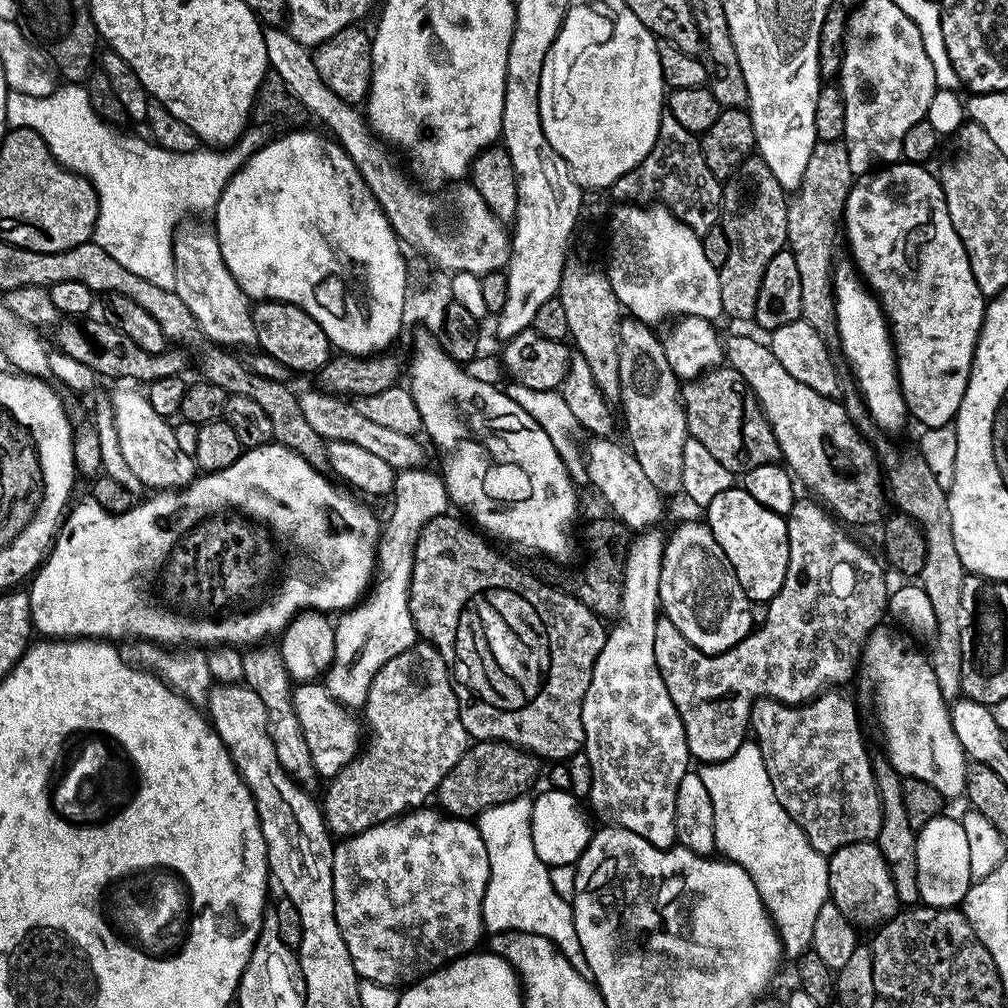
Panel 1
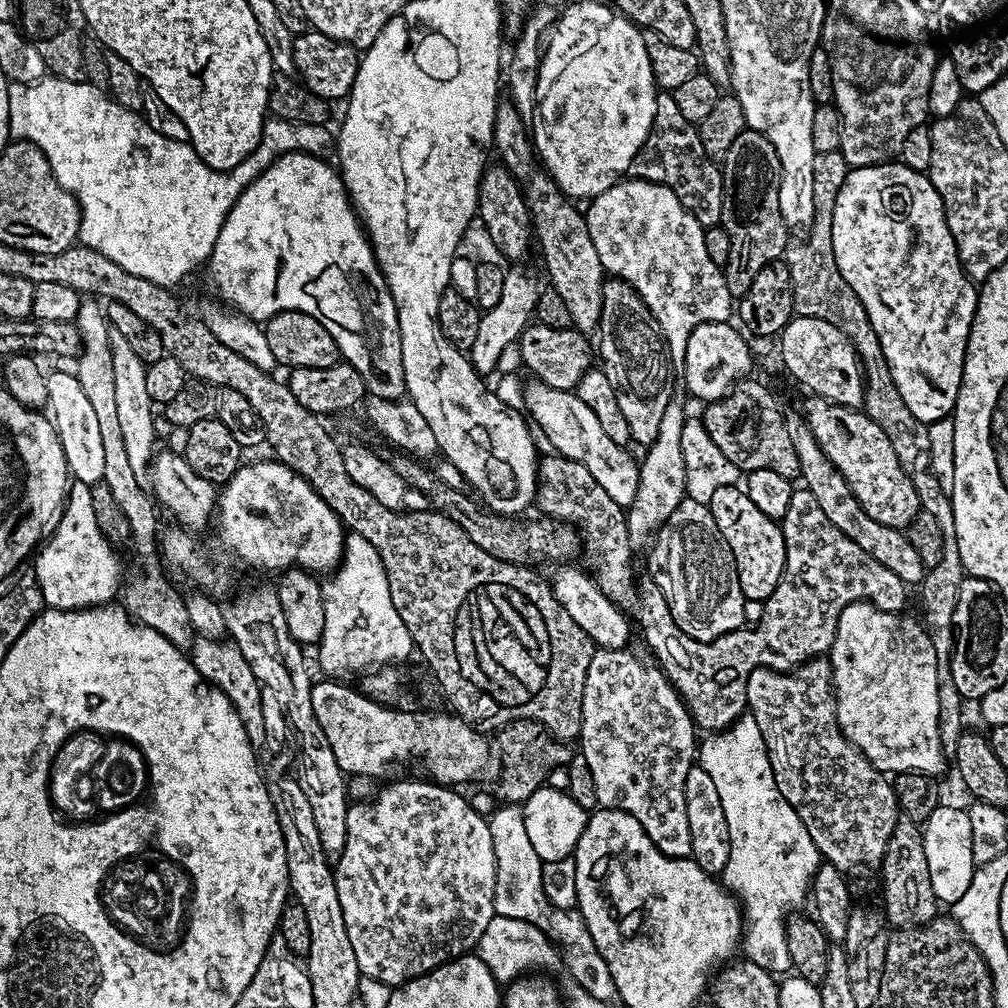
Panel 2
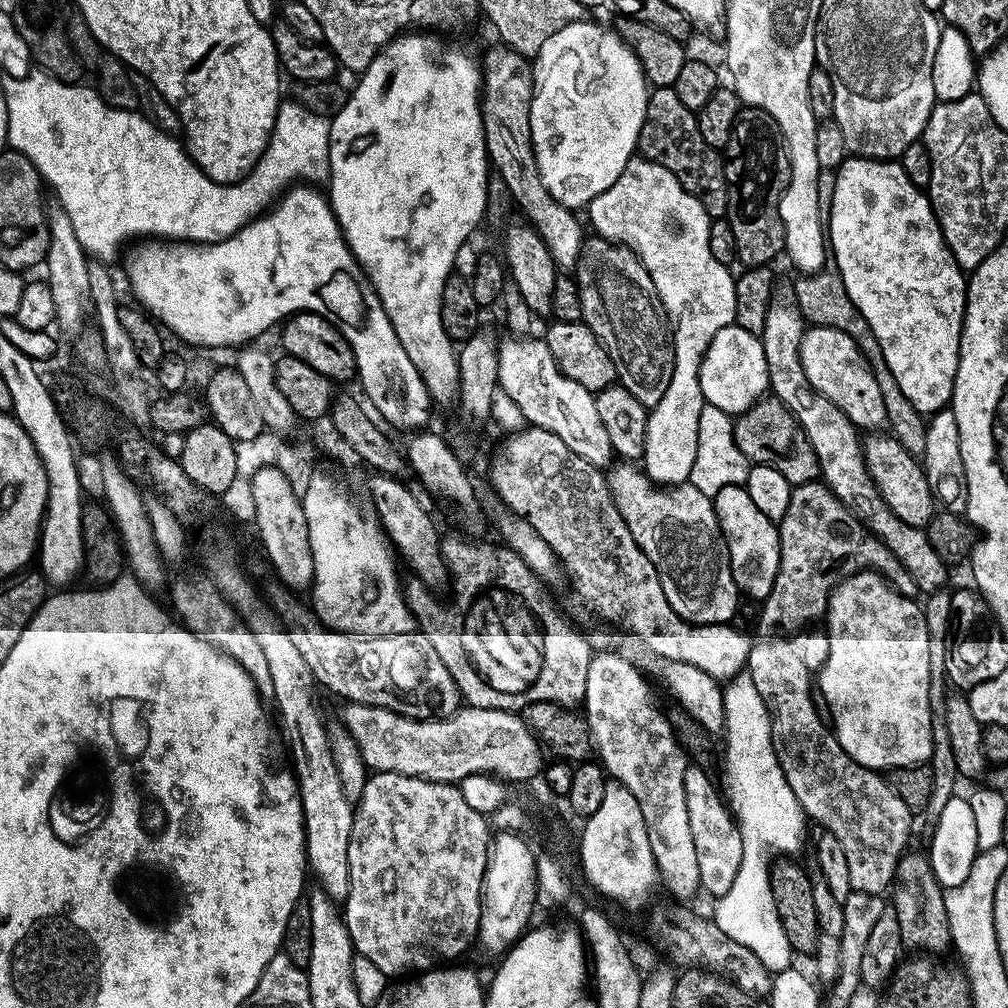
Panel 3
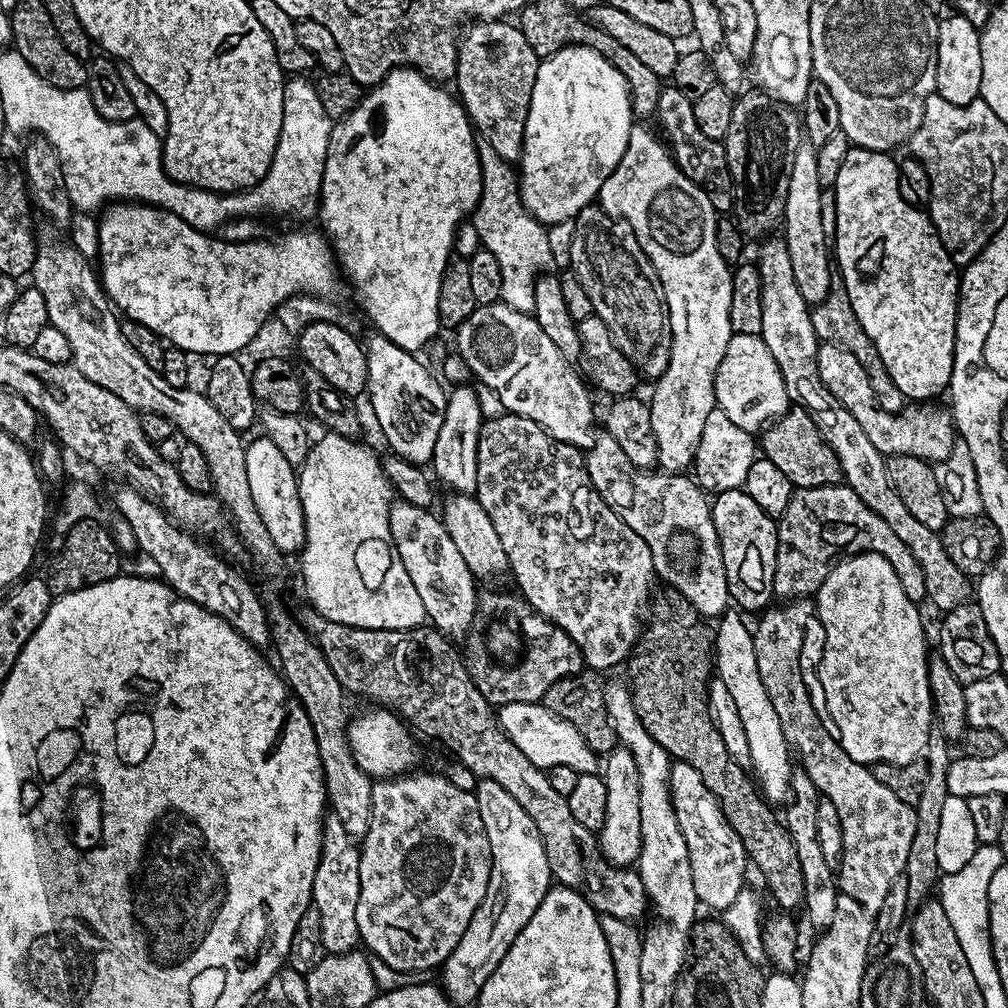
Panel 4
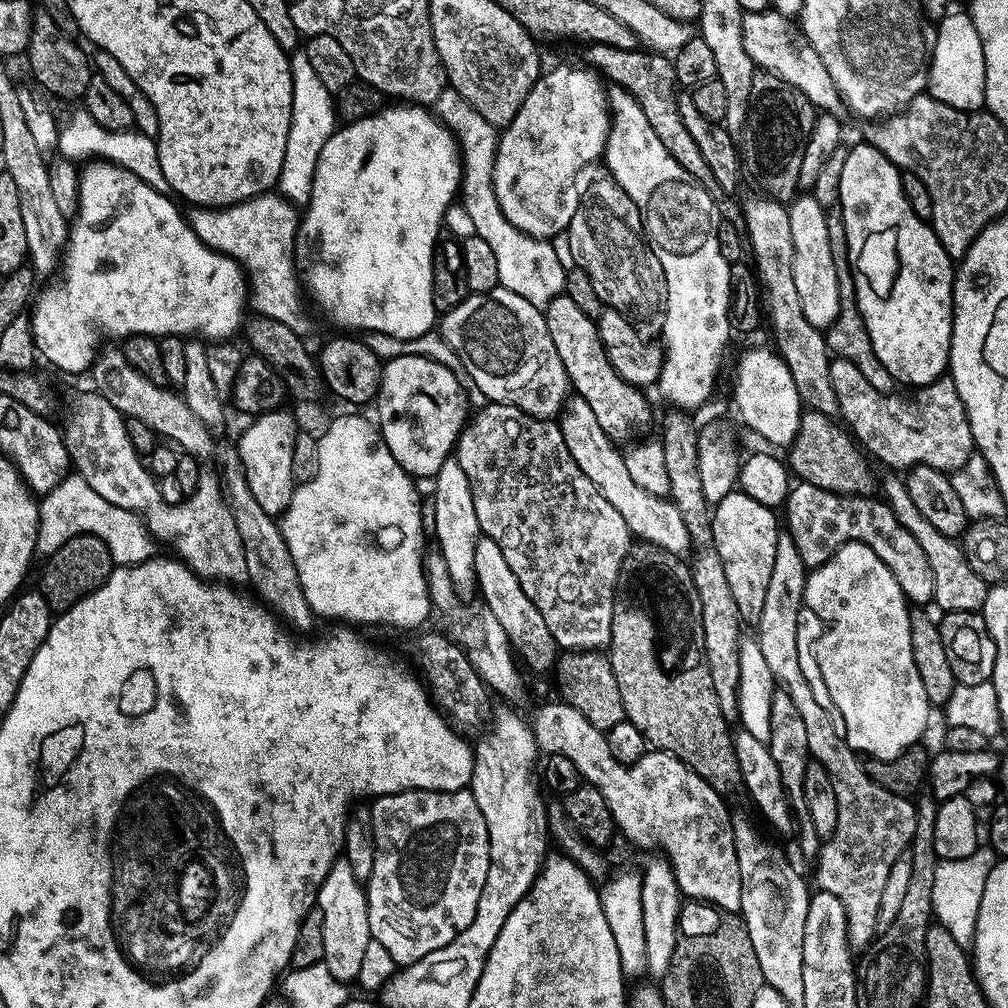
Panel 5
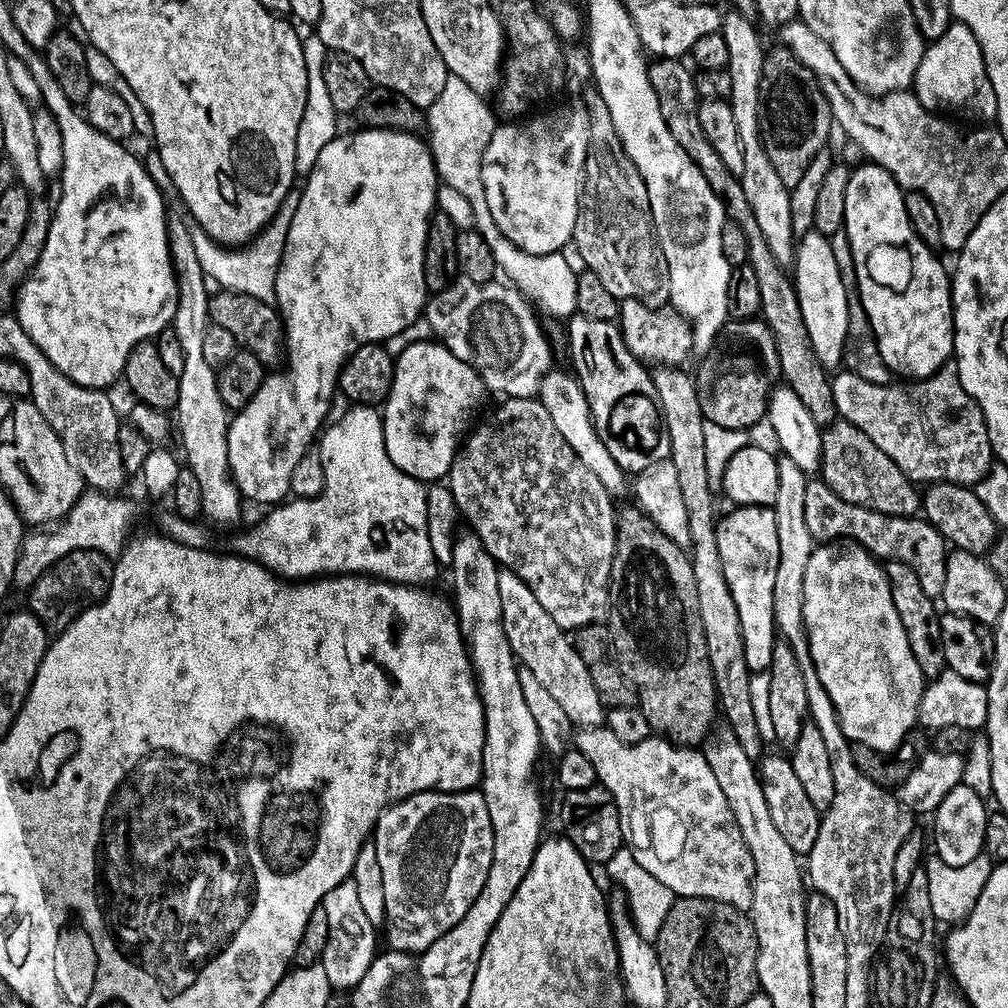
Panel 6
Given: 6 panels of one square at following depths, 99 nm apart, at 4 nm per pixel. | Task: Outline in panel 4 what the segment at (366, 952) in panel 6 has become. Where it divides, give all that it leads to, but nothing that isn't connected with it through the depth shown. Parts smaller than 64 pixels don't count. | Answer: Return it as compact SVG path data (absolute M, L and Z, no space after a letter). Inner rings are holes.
M331 814L324 818L324 837L320 847L318 870L314 874L312 904L322 918L322 942L328 954L353 951L361 943L358 930L358 862L360 850L357 841L346 834L342 822Z

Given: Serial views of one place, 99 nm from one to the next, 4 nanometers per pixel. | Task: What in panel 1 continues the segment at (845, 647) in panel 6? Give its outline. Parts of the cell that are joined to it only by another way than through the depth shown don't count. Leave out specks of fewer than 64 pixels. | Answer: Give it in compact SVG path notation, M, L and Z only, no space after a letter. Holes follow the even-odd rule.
M884 627L872 629L872 633L864 641L862 653L862 676L864 672L865 678L872 683L873 694L876 695L876 720L880 723L881 734L884 735L883 751L901 777L930 782L930 786L934 786L934 790L938 790L946 798L963 797L970 761L954 734L950 704L942 698L942 690L938 690L938 678L934 678L931 659L925 653L923 656L903 636L903 631L895 632L892 628Z

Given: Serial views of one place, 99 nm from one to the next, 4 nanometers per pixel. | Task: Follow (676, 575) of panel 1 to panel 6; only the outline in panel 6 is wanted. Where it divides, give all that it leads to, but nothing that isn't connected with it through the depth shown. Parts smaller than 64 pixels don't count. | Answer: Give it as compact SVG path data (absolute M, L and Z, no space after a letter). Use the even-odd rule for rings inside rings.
M550 370L542 378L538 399L542 402L542 406L546 406L546 414L550 414L558 434L562 434L562 438L570 442L570 450L574 450L574 454L582 458L582 466L586 466L586 470L590 470L590 474L594 474L598 482L602 482L606 491L613 497L619 498L624 492L626 474L620 469L618 462L610 458L610 450L602 446L602 438L596 436L596 428L592 425L592 415L588 409L588 399L580 389L580 381L571 371L556 371Z

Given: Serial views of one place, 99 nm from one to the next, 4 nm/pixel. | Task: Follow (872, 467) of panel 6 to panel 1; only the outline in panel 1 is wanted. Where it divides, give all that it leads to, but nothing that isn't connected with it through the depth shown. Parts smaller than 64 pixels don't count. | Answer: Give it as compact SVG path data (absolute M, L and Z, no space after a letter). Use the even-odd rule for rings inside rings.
M717 366L705 372L683 385L682 399L689 437L706 446L726 470L743 474L754 466L775 464L781 459L778 438L774 438L770 422L738 370Z

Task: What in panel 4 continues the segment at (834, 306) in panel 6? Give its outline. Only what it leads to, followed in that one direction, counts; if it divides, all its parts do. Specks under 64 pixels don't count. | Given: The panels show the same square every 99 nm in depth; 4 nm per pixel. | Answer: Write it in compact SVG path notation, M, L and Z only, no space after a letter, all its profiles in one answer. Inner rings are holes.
M802 146L796 151L794 158L794 170L790 170L790 190L784 207L784 219L782 221L782 235L790 250L790 262L794 266L794 279L798 282L798 291L802 298L815 306L826 298L830 290L830 274L834 271L834 260L830 255L830 242L826 233L822 230L822 198L820 197L822 186L818 182L818 162L816 161L816 149L811 146Z

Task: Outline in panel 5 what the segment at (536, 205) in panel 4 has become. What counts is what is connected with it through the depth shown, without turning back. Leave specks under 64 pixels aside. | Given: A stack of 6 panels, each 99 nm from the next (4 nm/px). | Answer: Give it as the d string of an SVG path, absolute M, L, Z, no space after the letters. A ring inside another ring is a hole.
M584 66L579 67L580 68L556 68L553 72L545 71L540 79L536 81L536 85L530 90L530 94L526 94L526 102L522 102L518 114L514 114L514 118L511 122L499 133L497 156L494 162L493 172L494 194L497 195L502 214L506 216L509 222L517 227L518 230L526 233L528 236L536 237L539 240L547 241L549 238L567 229L570 218L574 218L574 210L578 210L578 206L584 198L584 189L587 188L594 179L592 167L594 167L596 163L598 165L601 163L604 147L608 144L608 131L612 125L612 117L608 111L608 94L605 81L601 79L595 71L589 70Z

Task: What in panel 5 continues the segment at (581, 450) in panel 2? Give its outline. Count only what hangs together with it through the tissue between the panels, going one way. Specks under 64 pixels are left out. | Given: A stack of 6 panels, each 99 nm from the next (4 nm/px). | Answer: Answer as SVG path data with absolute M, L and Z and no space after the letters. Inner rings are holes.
M503 287L489 292L473 292L465 300L458 302L454 310L439 317L438 331L457 352L475 385L489 401L512 404L523 412L541 418L556 418L561 415L570 396L568 375L562 366L562 358L558 358L558 350L554 350L550 330L546 330L543 311L531 305L526 298Z

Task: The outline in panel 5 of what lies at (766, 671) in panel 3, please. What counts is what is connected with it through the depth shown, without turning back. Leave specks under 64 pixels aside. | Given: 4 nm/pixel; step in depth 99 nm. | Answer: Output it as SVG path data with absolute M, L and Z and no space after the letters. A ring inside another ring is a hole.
M777 535L774 550L774 571L770 574L770 582L766 586L766 603L762 605L762 614L758 621L760 633L760 649L766 657L766 663L772 671L773 681L783 691L794 698L794 706L798 706L798 714L802 714L802 723L806 726L806 735L810 741L810 757L815 763L822 765L832 776L834 798L838 798L838 826L836 832L820 846L820 854L814 862L816 880L819 891L836 895L838 902L846 906L846 926L848 927L848 943L853 949L864 950L871 945L878 935L879 903L882 890L890 875L895 859L911 845L912 835L916 829L916 806L907 796L895 796L890 790L882 790L864 773L861 757L852 751L844 739L833 713L826 707L825 701L816 697L817 681L812 678L806 666L804 654L804 628L800 625L800 615L805 615L804 587L808 581L809 569L802 562L802 554L798 554L798 546L794 546L791 536Z

